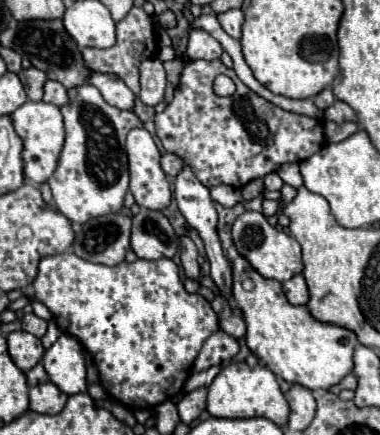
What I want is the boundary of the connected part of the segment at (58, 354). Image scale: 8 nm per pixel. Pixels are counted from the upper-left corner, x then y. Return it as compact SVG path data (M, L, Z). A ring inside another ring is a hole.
M61 334L57 338L57 342L45 352L43 366L49 374L49 380L61 392L71 396L87 390L83 346L71 334Z

